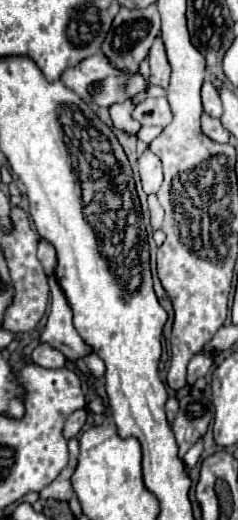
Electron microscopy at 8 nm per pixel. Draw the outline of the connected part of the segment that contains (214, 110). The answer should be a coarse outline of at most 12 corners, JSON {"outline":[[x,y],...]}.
{"outline":[[210,78],[202,86],[202,108],[212,118],[222,116],[222,102]]}

